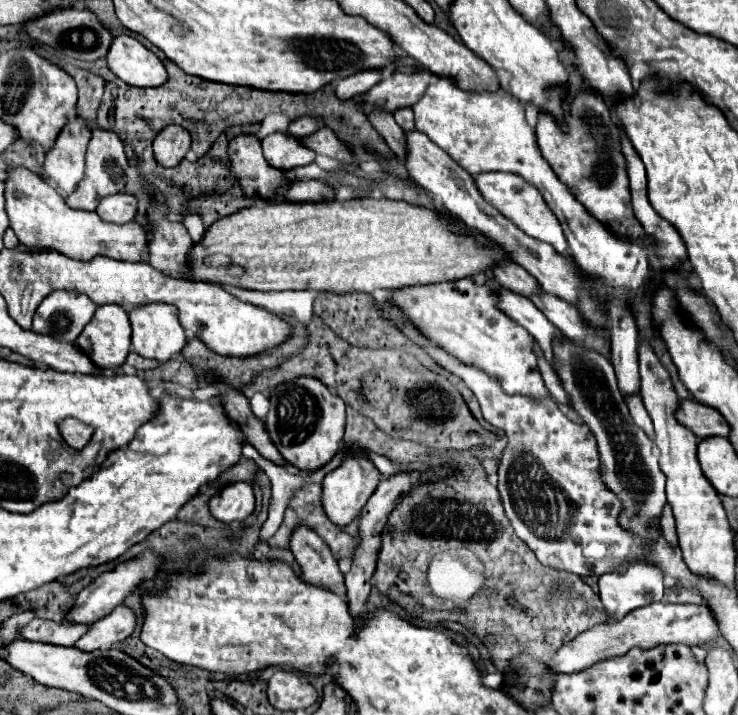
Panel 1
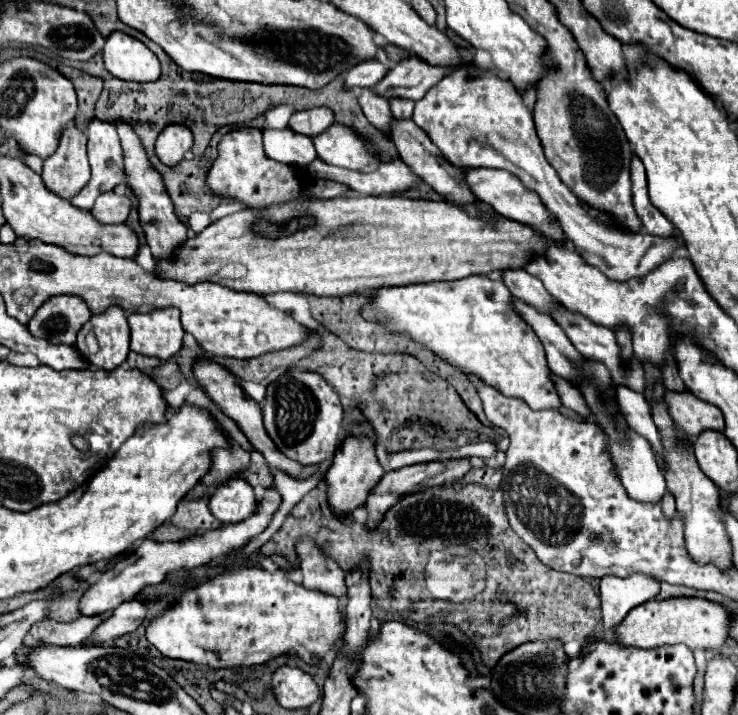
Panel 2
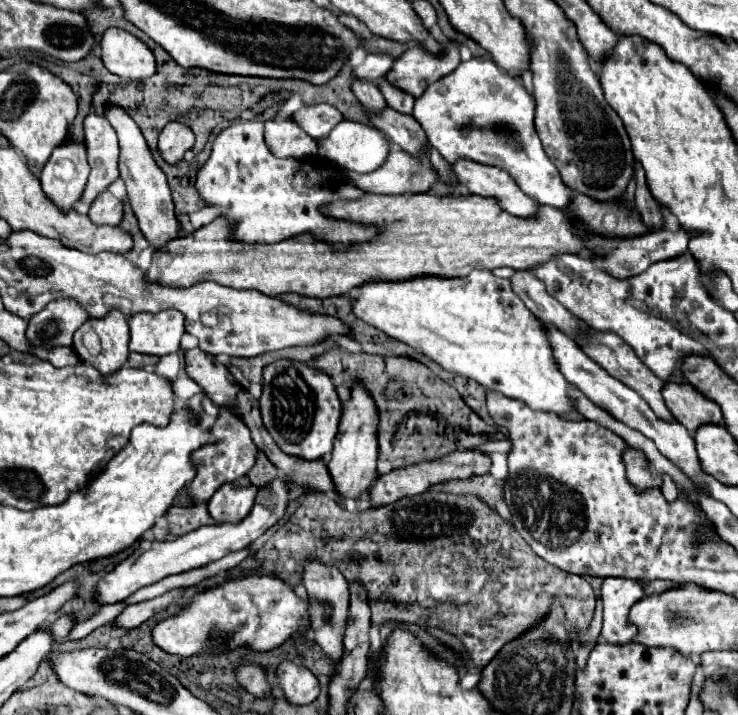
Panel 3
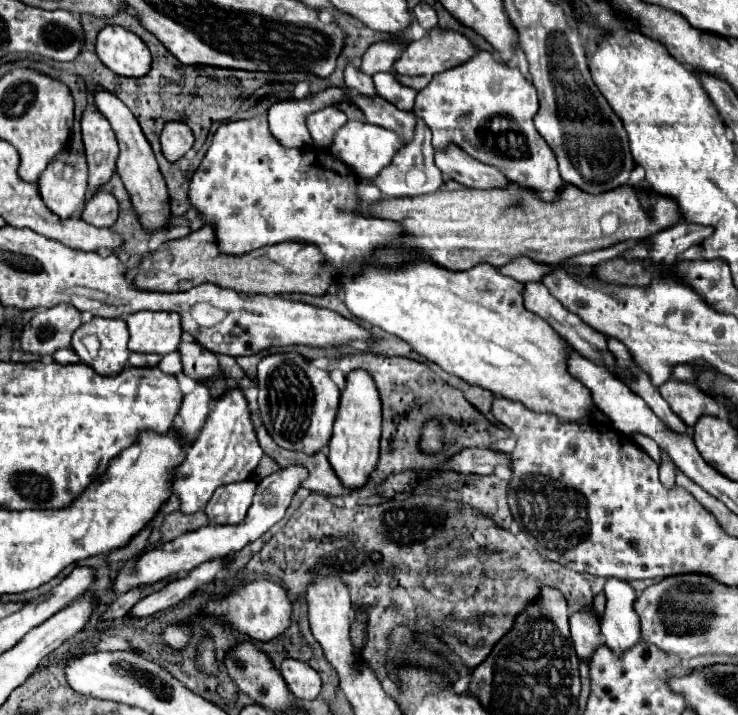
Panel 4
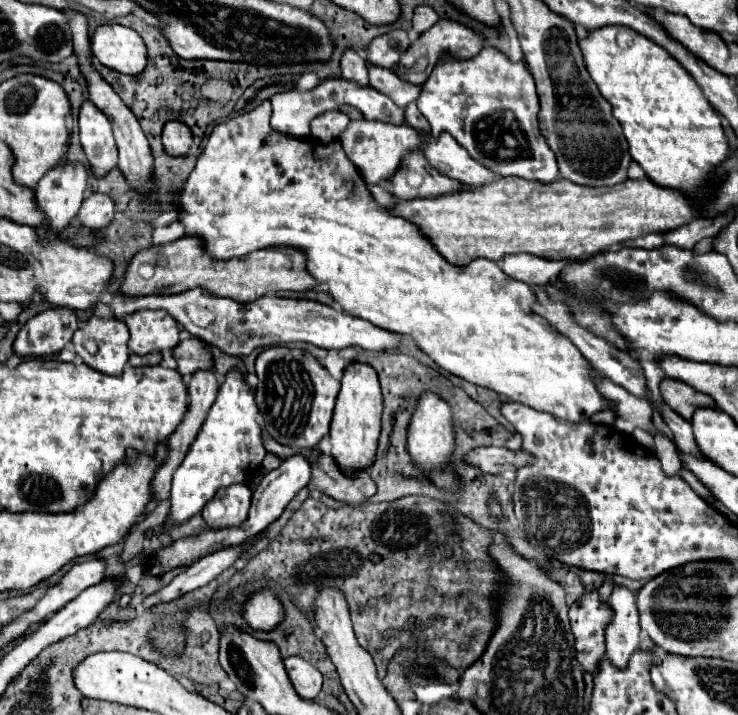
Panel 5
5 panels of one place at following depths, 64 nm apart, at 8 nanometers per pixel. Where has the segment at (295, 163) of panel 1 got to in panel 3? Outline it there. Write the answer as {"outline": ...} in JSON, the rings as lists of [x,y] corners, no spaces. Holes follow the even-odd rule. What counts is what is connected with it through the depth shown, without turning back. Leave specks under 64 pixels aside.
{"outline":[[[292,116],[280,120],[280,118],[272,118],[266,122],[266,130],[264,130],[264,138],[268,148],[272,150],[272,154],[276,156],[292,156],[292,158],[308,158],[308,156],[316,156],[318,152],[318,144],[316,140],[312,140],[312,136],[308,136],[300,124],[296,124],[296,120],[292,120]]]}

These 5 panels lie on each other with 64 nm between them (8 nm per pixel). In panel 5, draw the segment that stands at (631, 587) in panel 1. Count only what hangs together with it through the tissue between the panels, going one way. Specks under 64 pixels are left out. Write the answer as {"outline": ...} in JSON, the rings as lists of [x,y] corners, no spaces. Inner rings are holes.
{"outline":[[[614,586],[608,604],[614,610],[614,618],[606,626],[606,656],[616,668],[626,668],[628,660],[640,650],[640,624],[636,598],[630,590]]]}

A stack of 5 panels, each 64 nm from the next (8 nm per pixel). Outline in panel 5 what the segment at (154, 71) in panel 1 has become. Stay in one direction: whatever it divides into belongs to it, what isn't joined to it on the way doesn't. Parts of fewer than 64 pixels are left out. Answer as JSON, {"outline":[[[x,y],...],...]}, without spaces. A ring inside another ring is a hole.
{"outline":[[[102,24],[94,30],[92,54],[120,74],[140,74],[146,66],[144,40],[120,24]]]}

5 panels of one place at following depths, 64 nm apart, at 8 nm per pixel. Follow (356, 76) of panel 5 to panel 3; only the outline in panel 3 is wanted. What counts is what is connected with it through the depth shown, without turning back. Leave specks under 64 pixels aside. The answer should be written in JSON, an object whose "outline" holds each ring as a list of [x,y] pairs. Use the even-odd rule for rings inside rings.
{"outline":[[[352,76],[352,86],[350,88],[352,88],[354,96],[360,100],[360,104],[364,108],[378,110],[378,108],[384,108],[386,106],[384,96],[380,94],[380,90],[378,90],[378,86],[374,82],[370,82],[370,80],[356,80]]]}

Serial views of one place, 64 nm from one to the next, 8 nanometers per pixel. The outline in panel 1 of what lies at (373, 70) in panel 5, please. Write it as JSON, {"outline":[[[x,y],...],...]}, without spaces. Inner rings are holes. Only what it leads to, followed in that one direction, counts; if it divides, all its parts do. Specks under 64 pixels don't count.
{"outline":[[[410,106],[408,108],[398,108],[394,112],[394,120],[396,120],[396,124],[400,124],[400,128],[404,132],[414,130],[414,114],[412,114],[412,108]]]}

